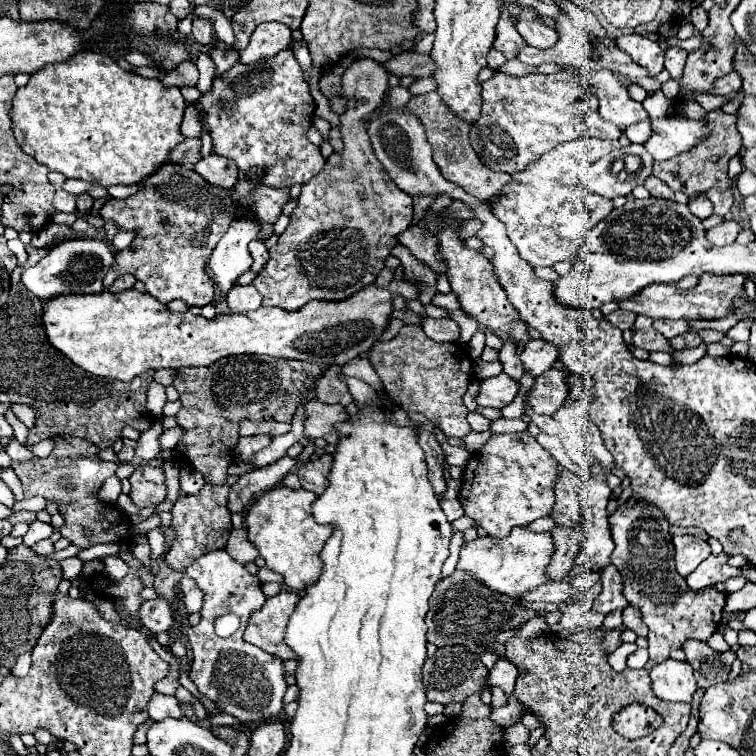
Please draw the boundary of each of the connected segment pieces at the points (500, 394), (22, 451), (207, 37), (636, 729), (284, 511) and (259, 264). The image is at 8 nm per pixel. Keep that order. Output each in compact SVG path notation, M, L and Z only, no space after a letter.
M498 374L494 378L486 378L480 382L480 392L474 398L478 406L504 408L508 406L518 392L518 384L508 374Z
M12 440L4 450L6 450L6 454L8 454L12 460L30 460L30 458L32 458L30 450L24 448L18 440Z
M194 20L192 36L198 44L210 44L212 42L212 24L204 20Z
M632 702L630 706L622 708L618 716L614 716L614 730L626 738L638 738L646 736L662 724L662 718L656 710L646 708L638 702Z
M274 486L264 492L246 512L248 540L266 560L266 566L284 576L284 582L292 590L304 590L306 584L314 584L314 578L322 572L320 550L330 538L332 528L322 526L312 516L312 502L318 496L304 488L292 490L286 486Z
M252 240L250 242L250 254L254 258L254 264L252 264L250 270L258 276L264 270L264 264L268 262L268 248L264 246L262 240Z

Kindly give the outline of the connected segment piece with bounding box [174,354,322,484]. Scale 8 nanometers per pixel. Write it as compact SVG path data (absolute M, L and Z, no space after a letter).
M242 354L222 358L206 368L180 368L174 388L180 392L182 410L176 420L188 434L176 446L178 460L188 460L204 480L210 484L226 484L226 468L230 458L224 454L232 450L239 438L240 420L276 420L290 422L306 388L322 374L314 362L282 360L272 356Z

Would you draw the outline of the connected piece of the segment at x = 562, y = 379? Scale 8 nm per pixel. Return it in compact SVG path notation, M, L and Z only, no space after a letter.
M548 370L534 380L528 392L528 402L536 414L554 414L566 400L566 374L560 370Z

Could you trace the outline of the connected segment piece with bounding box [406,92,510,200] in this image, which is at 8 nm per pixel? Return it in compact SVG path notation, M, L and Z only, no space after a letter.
M428 92L422 96L412 96L410 102L406 104L406 112L418 116L428 132L428 140L434 148L434 162L438 164L442 176L454 184L458 184L460 188L464 188L468 194L480 198L480 200L488 200L490 196L494 196L496 192L502 190L502 186L506 184L508 174L498 174L492 172L490 168L486 168L478 156L474 154L470 142L468 142L468 130L470 126L464 120L458 120L454 114L448 112L448 108L442 104L440 96L436 92Z

